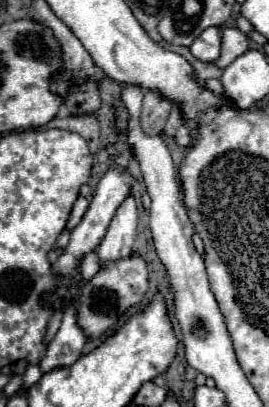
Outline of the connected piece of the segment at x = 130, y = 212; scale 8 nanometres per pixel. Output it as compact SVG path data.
M126 196L126 200L118 206L118 212L114 214L102 244L96 250L102 260L102 266L106 266L112 260L130 256L136 236L136 224L138 224L136 200L134 196Z

